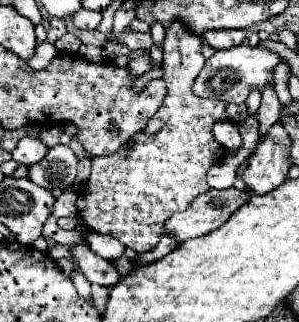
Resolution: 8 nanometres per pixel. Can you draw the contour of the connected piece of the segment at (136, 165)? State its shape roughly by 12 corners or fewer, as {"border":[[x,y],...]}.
{"border":[[166,30],[154,130],[92,158],[78,214],[136,254],[210,188],[222,100],[202,36]]}

